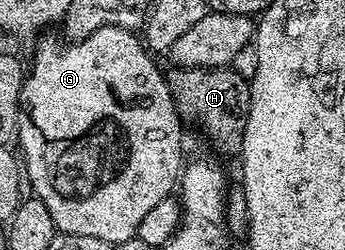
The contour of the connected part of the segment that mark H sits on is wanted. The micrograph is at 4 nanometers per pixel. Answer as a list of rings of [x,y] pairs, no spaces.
[[[231,66],[226,68],[181,68],[172,67],[172,72],[166,73],[167,85],[175,100],[175,108],[184,121],[192,120],[203,127],[205,135],[211,139],[211,144],[223,156],[238,157],[243,151],[245,138],[245,122],[249,122],[249,106],[251,105],[251,86],[249,80],[235,72]]]

